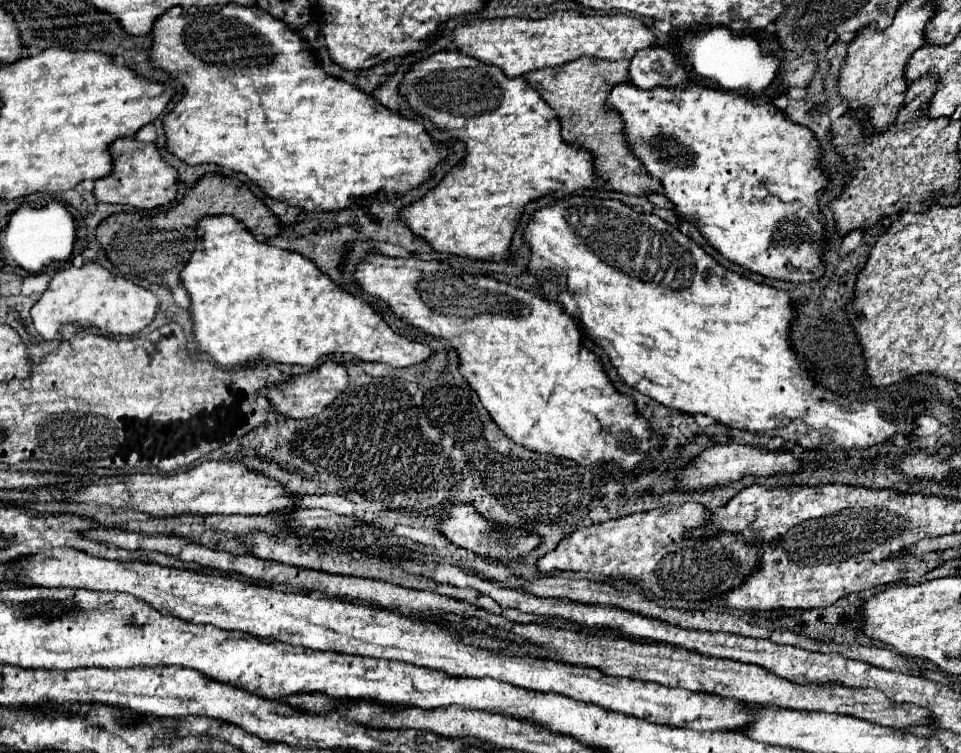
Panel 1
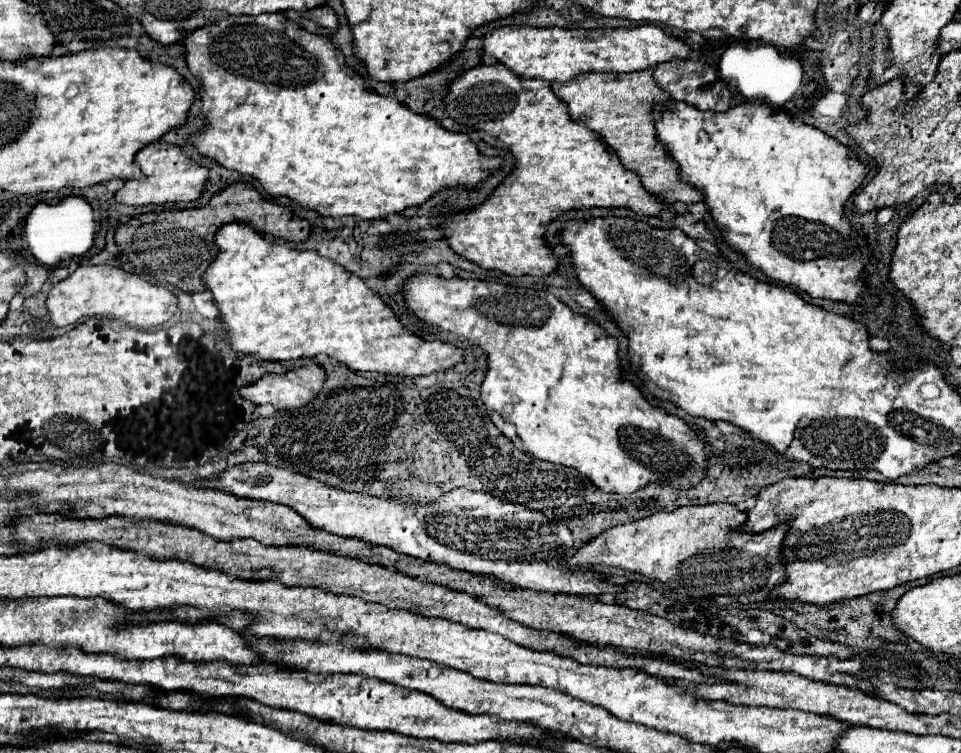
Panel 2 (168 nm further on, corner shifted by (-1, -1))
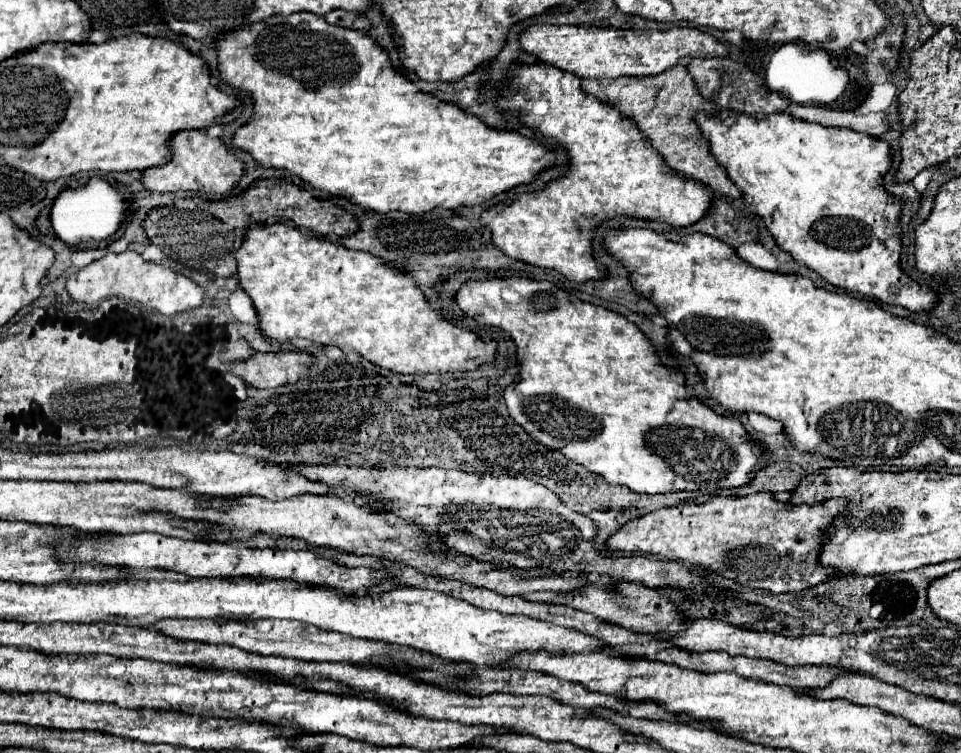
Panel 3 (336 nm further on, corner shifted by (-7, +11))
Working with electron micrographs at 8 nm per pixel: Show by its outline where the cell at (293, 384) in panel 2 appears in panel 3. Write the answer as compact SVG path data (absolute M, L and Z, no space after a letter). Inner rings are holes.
M300 350L254 352L248 360L234 364L234 372L248 386L278 388L300 380L308 372L310 364L312 364L312 356Z

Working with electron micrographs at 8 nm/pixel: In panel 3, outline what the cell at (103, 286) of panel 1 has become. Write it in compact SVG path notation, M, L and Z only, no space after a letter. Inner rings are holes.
M126 250L122 254L108 252L104 258L94 260L90 266L78 270L76 274L72 274L68 278L66 290L72 296L72 300L76 300L76 302L94 304L94 302L116 296L116 298L124 298L128 302L136 302L136 304L154 308L164 316L174 316L184 310L200 308L206 300L206 290L202 286L198 286L194 280L186 278L184 274L174 272L168 266L148 262L138 252L132 252L132 250Z

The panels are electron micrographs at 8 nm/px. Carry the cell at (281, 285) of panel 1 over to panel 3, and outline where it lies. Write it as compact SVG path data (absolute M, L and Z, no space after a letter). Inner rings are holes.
M272 224L272 226L250 226L242 248L236 252L236 260L238 260L238 280L240 280L240 286L248 292L248 296L252 298L252 302L254 302L254 306L258 310L260 330L262 330L264 336L268 336L274 342L282 342L284 344L284 342L290 342L294 338L304 338L304 340L310 340L310 342L316 342L316 344L334 344L344 354L356 352L362 358L366 358L368 362L372 362L372 364L376 364L380 368L392 370L392 372L400 372L400 374L444 374L444 372L468 372L468 370L472 372L472 370L476 370L482 364L494 364L496 362L498 346L492 348L492 342L494 342L492 338L482 340L474 332L450 324L446 318L442 318L442 314L438 310L434 310L428 304L424 292L418 288L414 278L406 278L406 274L402 274L398 268L382 262L382 258L376 258L370 252L350 250L350 248L346 248L342 244L334 244L334 242L330 242L326 238L316 238L316 236L304 234L298 228L288 226L288 224Z

